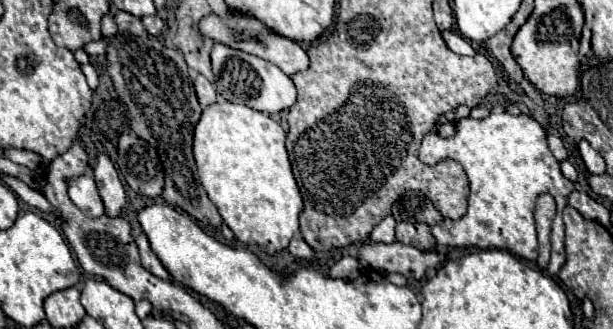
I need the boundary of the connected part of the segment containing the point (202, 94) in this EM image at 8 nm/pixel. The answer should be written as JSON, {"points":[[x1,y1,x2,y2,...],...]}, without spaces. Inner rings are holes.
{"points":[[196,75,192,79,192,83,196,87,196,95,198,95,198,101,200,101,202,107,208,107,208,105,212,105,216,101,216,89,204,75]]}

